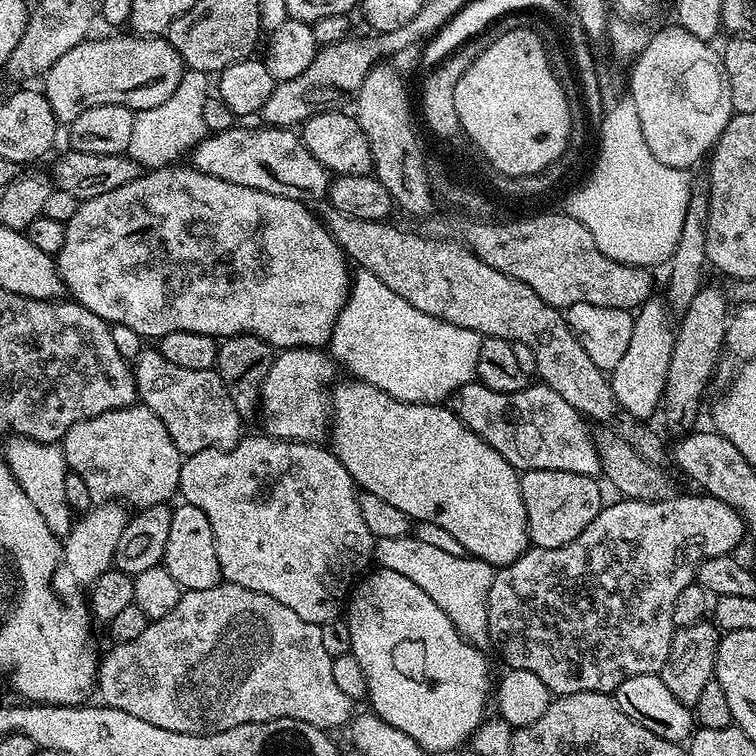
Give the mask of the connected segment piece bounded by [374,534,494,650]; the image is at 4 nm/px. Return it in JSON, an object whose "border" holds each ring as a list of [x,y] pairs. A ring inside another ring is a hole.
{"border":[[[415,534],[398,538],[382,538],[374,544],[374,560],[380,568],[393,568],[398,574],[410,578],[414,586],[426,590],[436,605],[454,622],[458,634],[469,644],[481,650],[489,647],[488,638],[488,595],[494,575],[493,565],[467,554],[455,556],[445,554],[427,542],[422,542]]]}

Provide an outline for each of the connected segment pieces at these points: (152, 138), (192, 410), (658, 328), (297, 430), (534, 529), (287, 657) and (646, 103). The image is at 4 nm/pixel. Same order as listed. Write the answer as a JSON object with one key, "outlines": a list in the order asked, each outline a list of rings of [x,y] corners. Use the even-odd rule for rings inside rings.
{"outlines":[[[[184,75],[182,82],[178,82],[178,90],[162,102],[162,106],[154,106],[150,110],[142,110],[134,115],[134,130],[130,133],[130,146],[126,155],[138,164],[141,169],[151,170],[153,168],[166,168],[177,163],[179,156],[187,157],[196,145],[204,141],[205,136],[209,135],[209,130],[202,118],[203,99],[199,90],[192,88],[191,75]]],[[[158,350],[141,351],[134,361],[136,374],[136,394],[139,403],[145,404],[166,426],[174,446],[182,454],[191,454],[217,448],[227,450],[233,448],[242,438],[242,421],[234,402],[222,384],[217,371],[182,370],[182,366],[174,366],[174,362],[166,362]]],[[[649,298],[646,303],[635,313],[634,330],[630,334],[630,347],[626,354],[619,360],[618,366],[614,366],[610,373],[613,396],[619,405],[619,411],[627,412],[634,419],[647,421],[652,411],[661,407],[664,398],[664,386],[666,384],[666,370],[670,368],[670,354],[674,350],[676,334],[674,320],[670,315],[670,309],[663,299]]],[[[318,348],[277,351],[261,386],[258,416],[264,419],[263,431],[276,440],[323,441],[330,428],[330,385],[337,379],[336,368],[337,361]]],[[[530,470],[520,476],[520,493],[526,506],[528,538],[535,547],[557,548],[574,542],[599,514],[601,481],[596,476],[570,474],[562,470]]],[[[221,582],[215,584],[210,590],[185,591],[181,595],[178,606],[166,614],[166,618],[158,618],[149,622],[146,630],[134,638],[134,642],[113,643],[112,649],[108,653],[103,653],[102,659],[98,664],[98,696],[109,708],[126,710],[126,714],[134,714],[134,718],[142,718],[142,722],[151,722],[154,726],[162,726],[162,730],[174,730],[178,734],[214,734],[222,730],[230,730],[234,726],[243,724],[261,724],[271,720],[281,720],[290,718],[298,722],[306,722],[315,728],[333,730],[332,728],[342,729],[349,723],[353,715],[354,701],[334,683],[334,670],[332,669],[332,657],[322,646],[321,625],[306,622],[306,618],[298,618],[290,606],[282,606],[282,602],[274,602],[261,592],[246,590],[237,584]]],[[[671,26],[672,28],[664,28],[660,33],[653,35],[649,39],[648,45],[641,50],[639,56],[636,57],[631,65],[632,77],[628,80],[628,88],[630,98],[634,102],[634,106],[638,106],[638,122],[642,122],[642,138],[646,138],[646,146],[650,146],[650,154],[654,154],[654,158],[658,158],[658,162],[662,162],[666,166],[674,166],[675,168],[691,169],[691,164],[696,164],[700,159],[707,157],[715,148],[718,138],[722,134],[722,130],[726,130],[728,123],[732,121],[734,115],[732,111],[732,99],[730,98],[730,86],[728,85],[728,76],[724,72],[722,56],[719,51],[716,52],[713,46],[707,40],[699,40],[694,38],[694,34],[690,34],[686,29],[679,26]]]]}

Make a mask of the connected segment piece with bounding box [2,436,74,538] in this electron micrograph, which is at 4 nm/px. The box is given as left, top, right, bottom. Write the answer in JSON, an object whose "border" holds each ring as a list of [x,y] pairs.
{"border":[[[8,436],[5,441],[2,458],[8,463],[8,469],[14,474],[18,486],[22,486],[26,498],[34,502],[34,510],[42,514],[52,533],[58,538],[67,536],[74,523],[74,515],[72,516],[72,508],[68,505],[70,469],[63,447],[59,443],[47,444],[25,436]]]}

